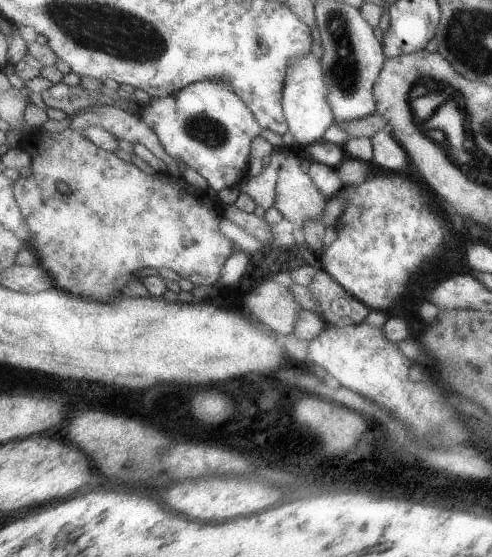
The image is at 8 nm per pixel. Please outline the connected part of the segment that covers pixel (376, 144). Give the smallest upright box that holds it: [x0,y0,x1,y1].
[371,130,410,173]

